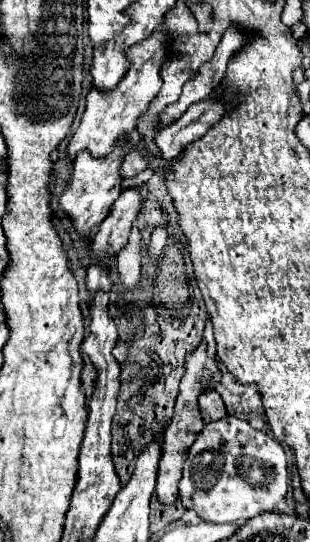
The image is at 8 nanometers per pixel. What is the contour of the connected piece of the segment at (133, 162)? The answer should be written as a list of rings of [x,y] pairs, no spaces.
[[[131,150],[121,160],[121,176],[123,178],[133,178],[135,174],[139,174],[145,168],[147,168],[147,162],[143,160],[141,152],[137,152],[137,150]]]

